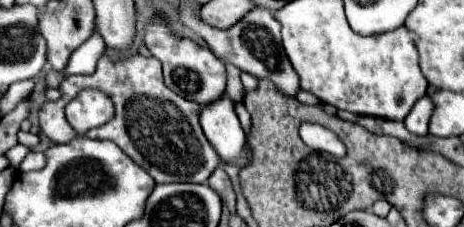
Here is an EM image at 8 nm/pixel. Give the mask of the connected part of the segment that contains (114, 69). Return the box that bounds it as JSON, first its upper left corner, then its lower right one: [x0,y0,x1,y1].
[40,56,218,184]

